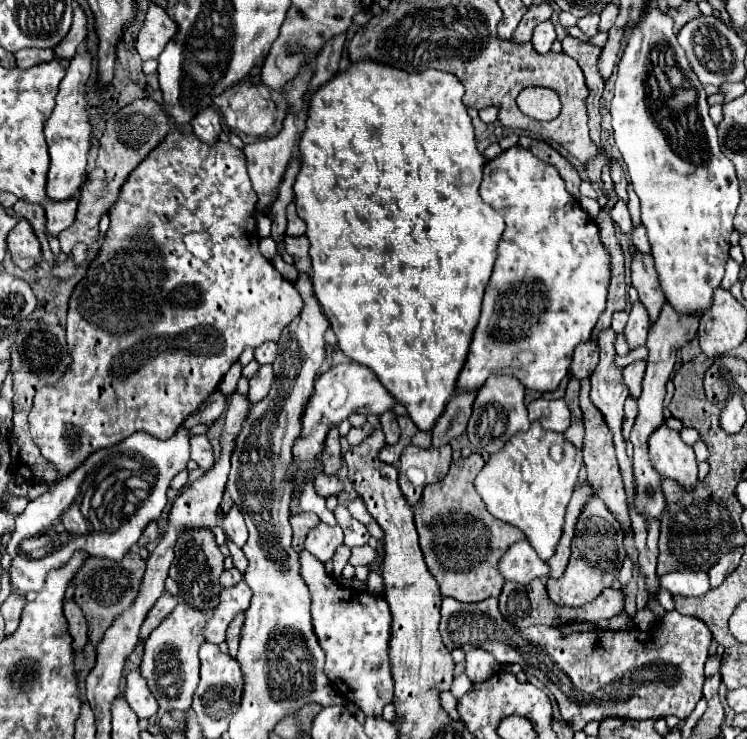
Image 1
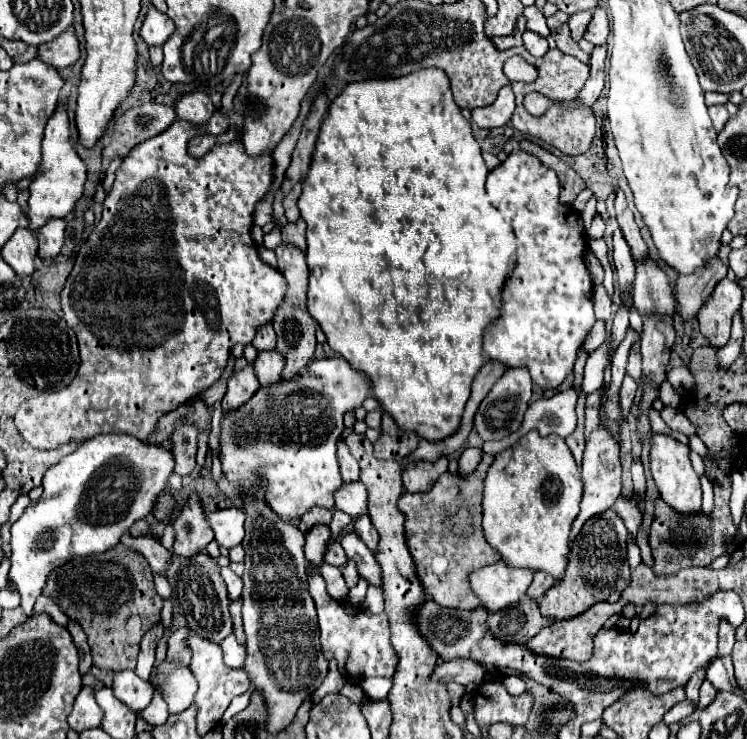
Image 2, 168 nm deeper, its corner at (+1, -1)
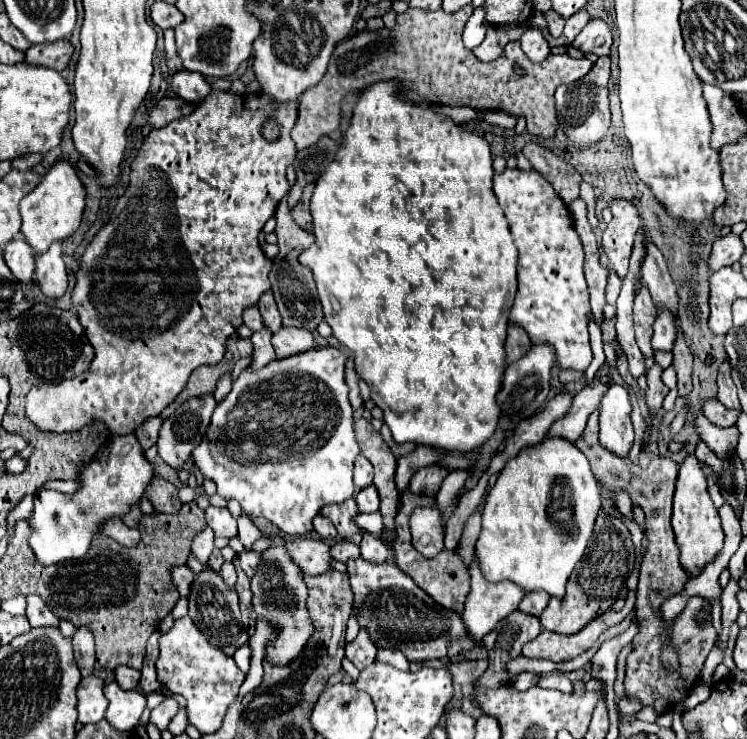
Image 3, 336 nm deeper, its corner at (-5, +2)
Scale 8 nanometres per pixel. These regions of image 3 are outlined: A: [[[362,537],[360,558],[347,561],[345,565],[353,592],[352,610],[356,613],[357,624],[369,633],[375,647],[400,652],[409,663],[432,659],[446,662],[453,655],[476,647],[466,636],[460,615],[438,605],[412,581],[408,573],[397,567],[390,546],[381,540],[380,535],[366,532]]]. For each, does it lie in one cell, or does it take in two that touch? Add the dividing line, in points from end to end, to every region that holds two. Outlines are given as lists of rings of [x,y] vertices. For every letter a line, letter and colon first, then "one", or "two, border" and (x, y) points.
A: two, border (359, 558), (374, 564), (392, 561)

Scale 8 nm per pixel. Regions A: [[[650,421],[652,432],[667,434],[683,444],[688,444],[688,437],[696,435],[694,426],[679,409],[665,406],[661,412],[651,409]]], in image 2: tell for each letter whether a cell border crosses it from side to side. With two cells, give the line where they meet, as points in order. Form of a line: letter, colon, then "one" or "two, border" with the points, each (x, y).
A: two, border (660, 412), (660, 417), (668, 427), (688, 436)

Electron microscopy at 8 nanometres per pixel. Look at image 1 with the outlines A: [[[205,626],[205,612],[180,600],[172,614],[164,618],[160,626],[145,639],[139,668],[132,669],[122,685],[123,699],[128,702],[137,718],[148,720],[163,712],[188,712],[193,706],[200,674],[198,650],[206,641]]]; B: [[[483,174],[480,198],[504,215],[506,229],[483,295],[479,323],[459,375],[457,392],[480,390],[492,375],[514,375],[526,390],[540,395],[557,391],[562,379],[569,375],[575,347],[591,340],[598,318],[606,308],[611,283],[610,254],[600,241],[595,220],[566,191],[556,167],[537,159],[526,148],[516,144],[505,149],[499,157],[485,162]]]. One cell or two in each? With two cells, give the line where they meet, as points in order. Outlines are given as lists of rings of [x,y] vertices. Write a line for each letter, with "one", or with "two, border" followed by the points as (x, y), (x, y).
A: two, border (140, 667), (140, 673), (146, 681), (148, 690), (155, 698), (159, 712)
B: one

